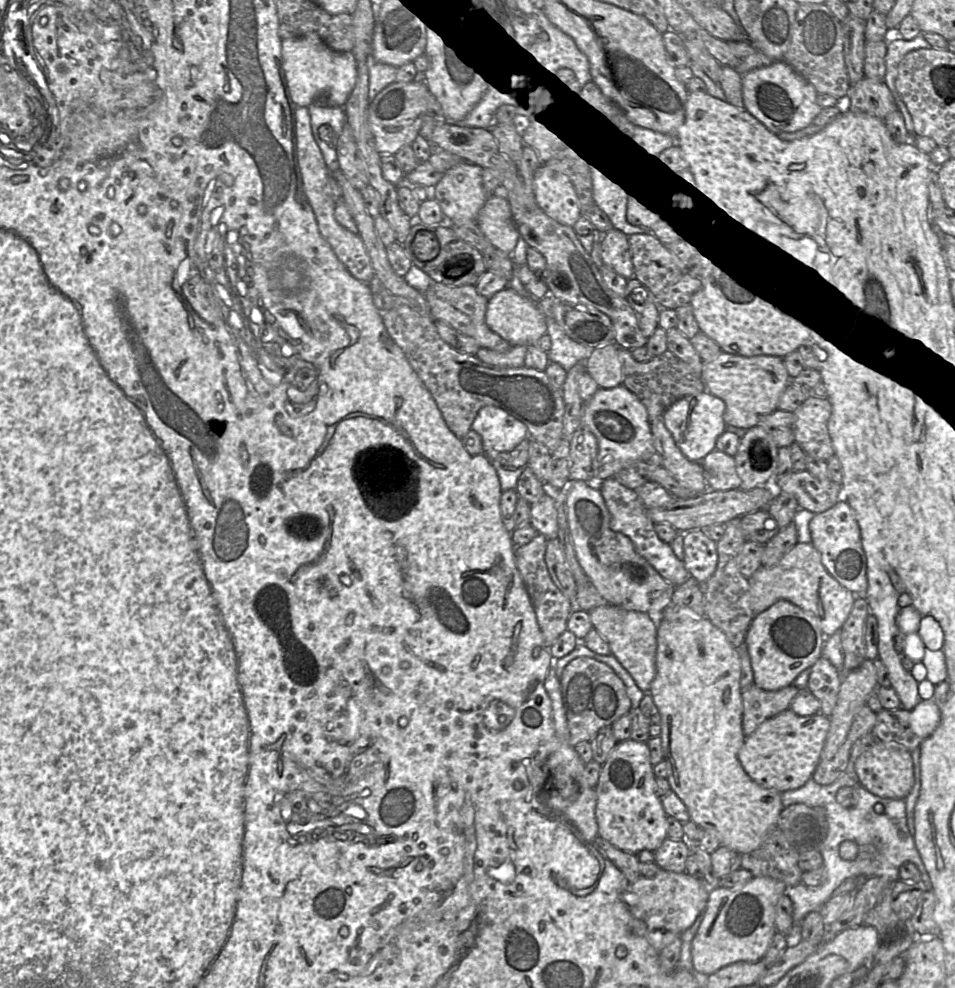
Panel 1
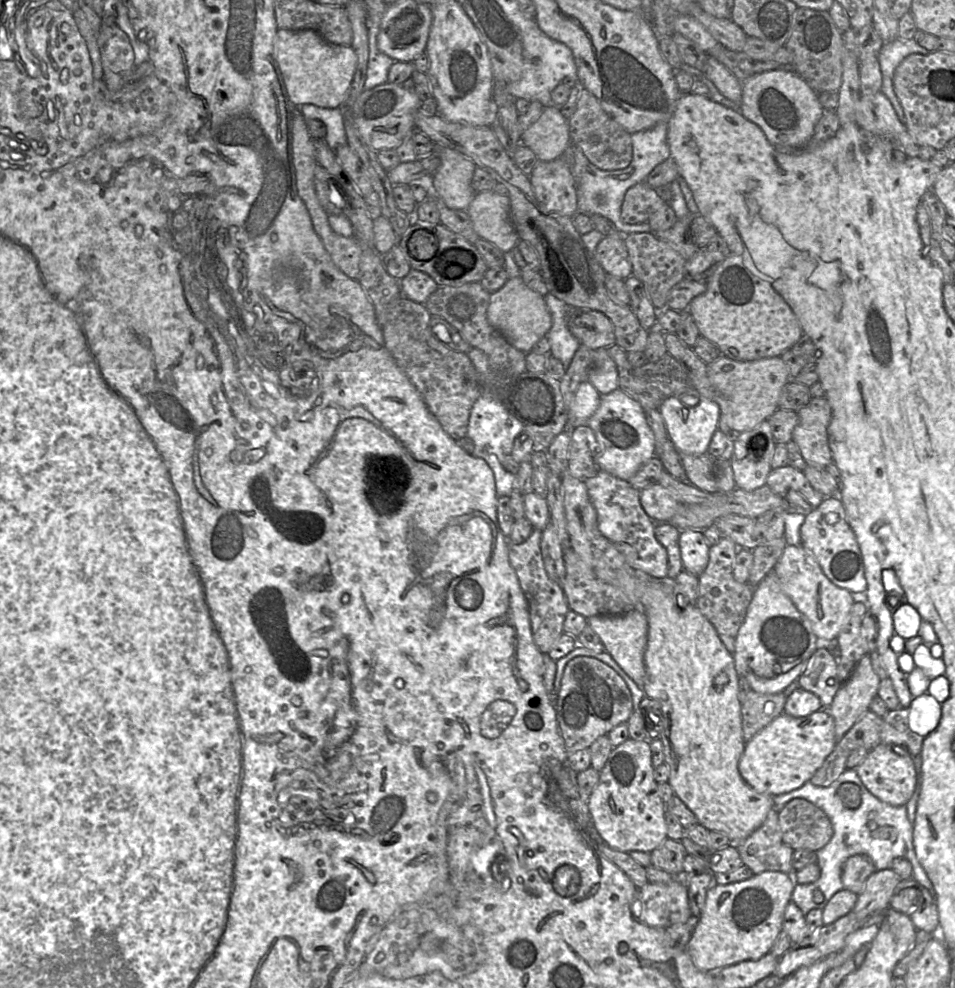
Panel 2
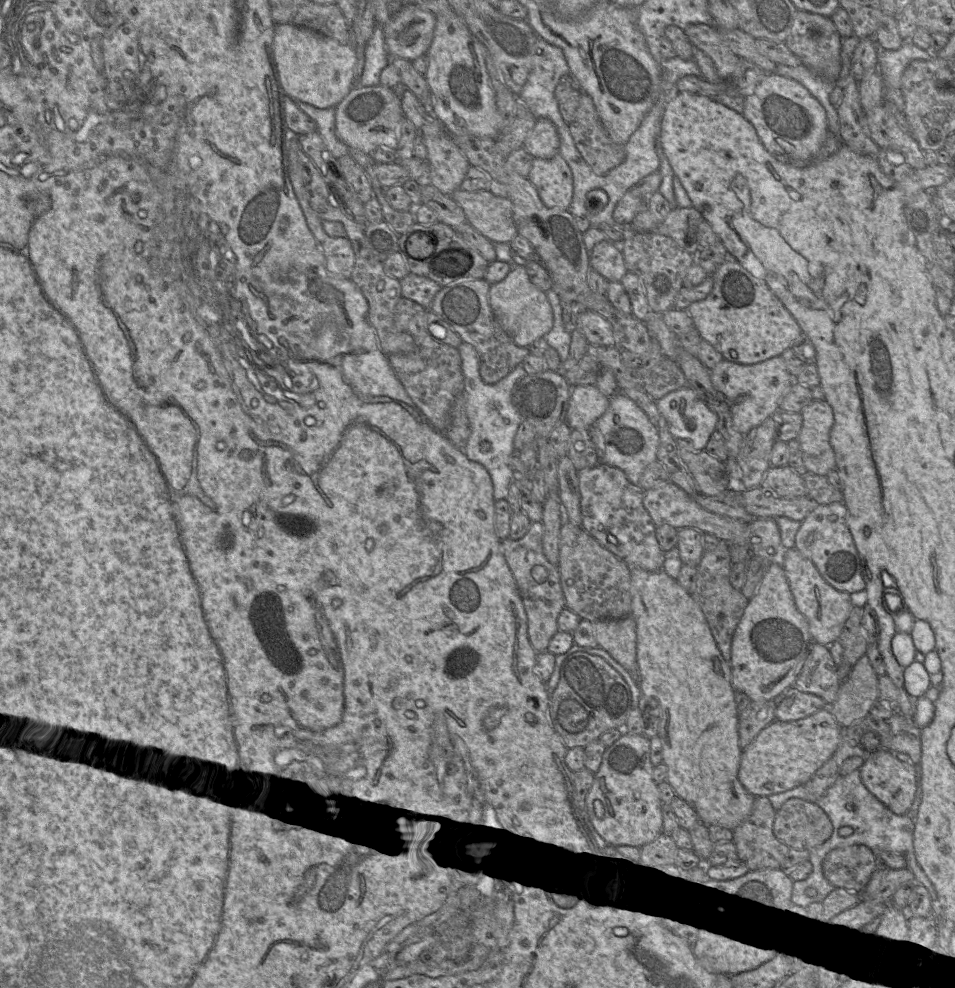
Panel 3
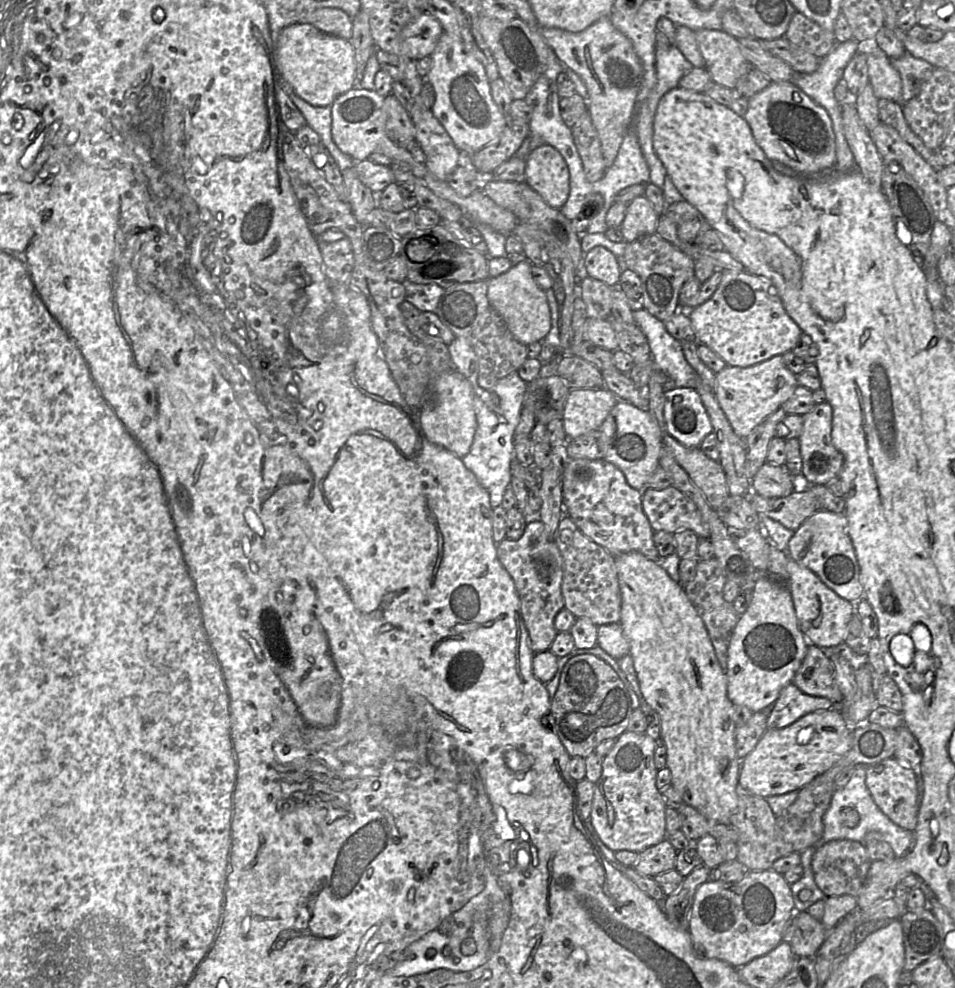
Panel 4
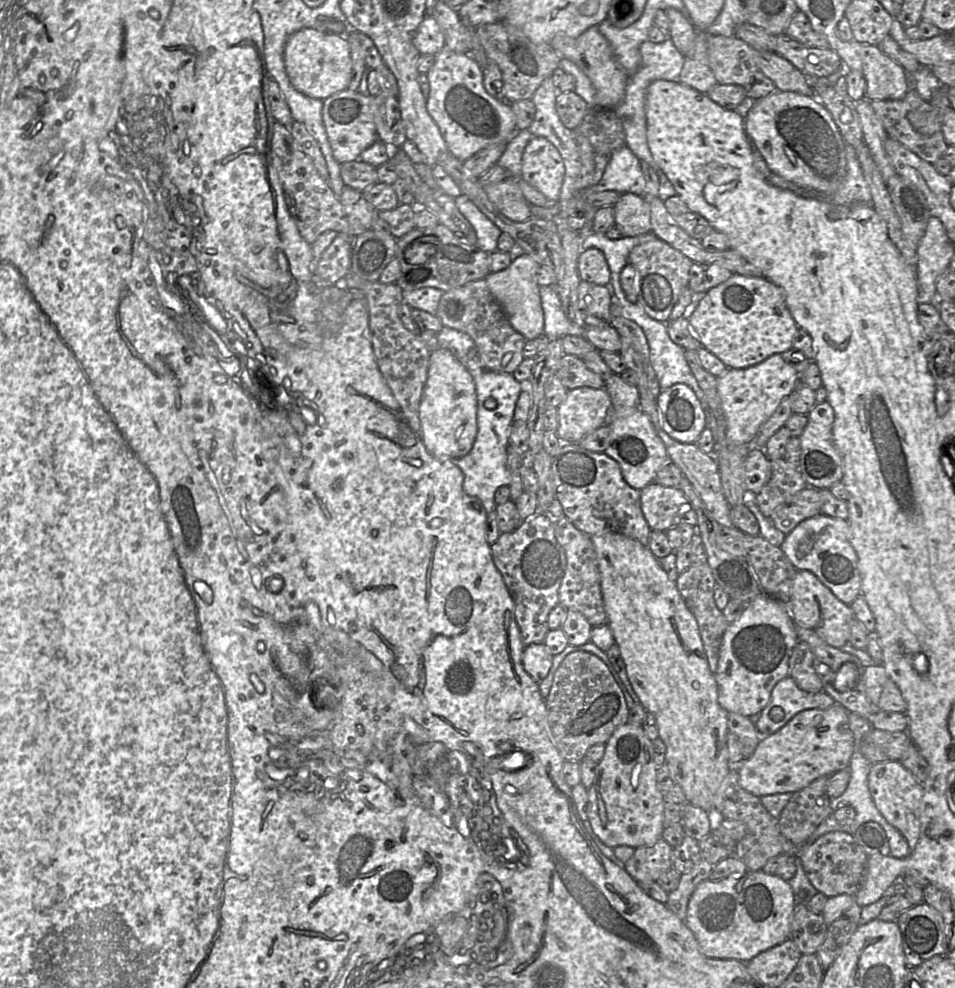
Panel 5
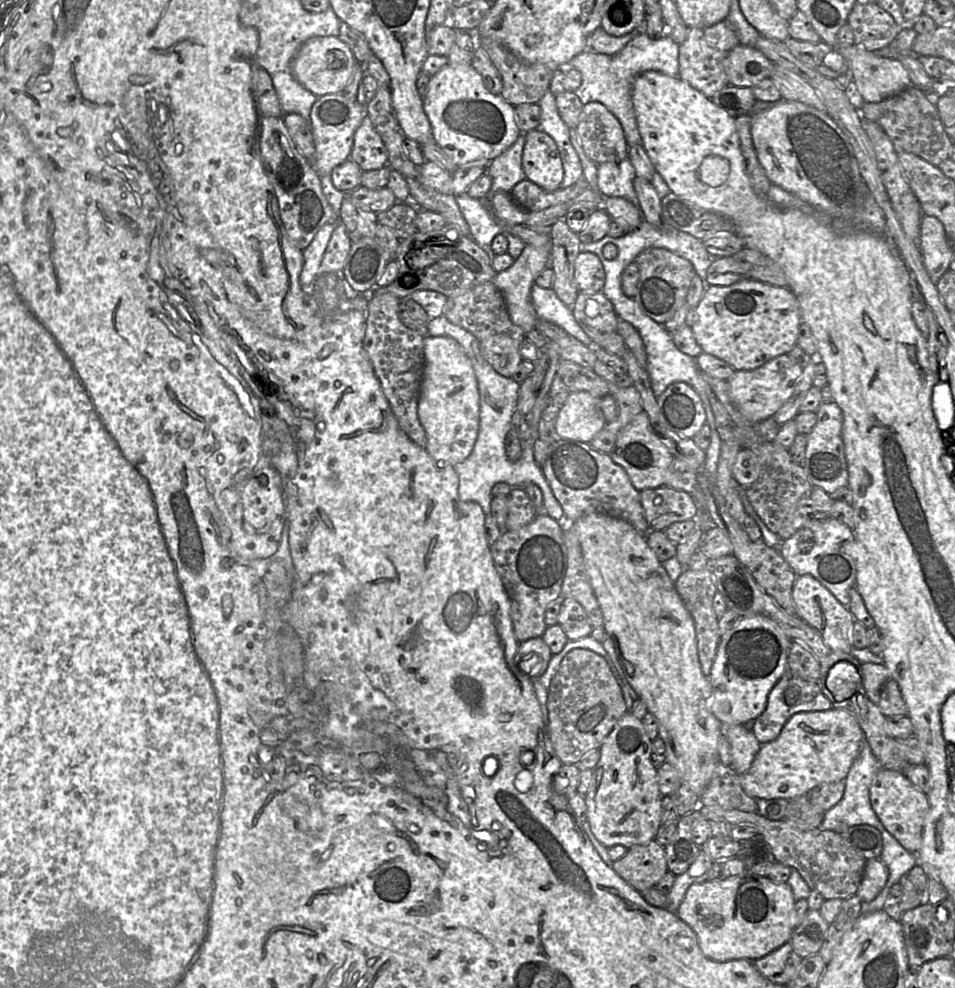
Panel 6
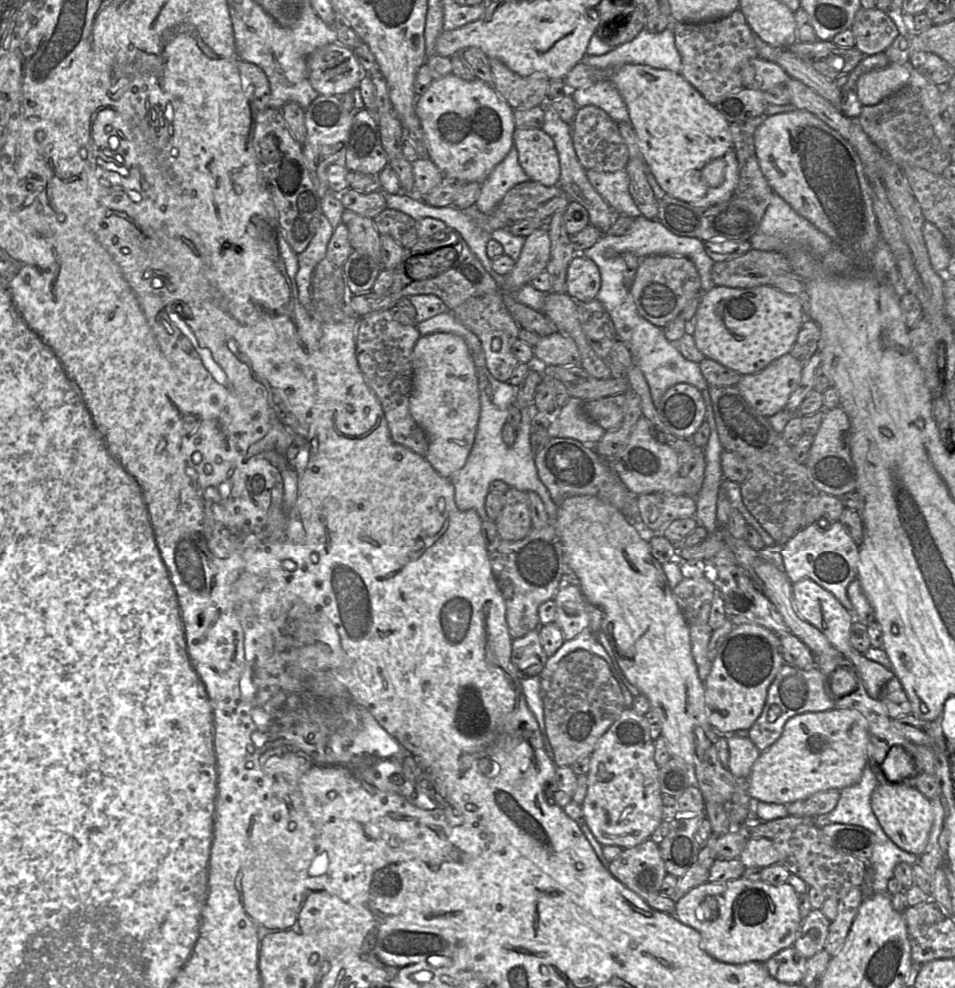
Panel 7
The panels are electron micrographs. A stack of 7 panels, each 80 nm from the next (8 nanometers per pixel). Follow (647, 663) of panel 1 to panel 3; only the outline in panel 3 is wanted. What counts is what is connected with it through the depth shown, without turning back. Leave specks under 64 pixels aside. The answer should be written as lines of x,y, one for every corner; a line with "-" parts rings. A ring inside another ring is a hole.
628,616
618,620
600,620
593,623
598,647
616,662
638,676
636,622

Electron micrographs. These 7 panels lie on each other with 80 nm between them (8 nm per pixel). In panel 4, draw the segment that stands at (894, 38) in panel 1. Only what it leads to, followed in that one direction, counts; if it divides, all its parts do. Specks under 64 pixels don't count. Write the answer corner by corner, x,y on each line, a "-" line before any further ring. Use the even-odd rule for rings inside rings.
907,51
900,58
891,59
891,65
898,71
902,80
902,97
898,102
902,106
918,94
921,84
931,76
935,68

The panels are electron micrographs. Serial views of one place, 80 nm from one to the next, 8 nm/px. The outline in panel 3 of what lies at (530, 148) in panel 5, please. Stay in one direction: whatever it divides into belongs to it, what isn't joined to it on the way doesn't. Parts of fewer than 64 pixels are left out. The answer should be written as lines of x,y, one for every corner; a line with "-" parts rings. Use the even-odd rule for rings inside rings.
557,154
547,159
534,158
527,177
546,207
568,210
573,197
573,176
563,157

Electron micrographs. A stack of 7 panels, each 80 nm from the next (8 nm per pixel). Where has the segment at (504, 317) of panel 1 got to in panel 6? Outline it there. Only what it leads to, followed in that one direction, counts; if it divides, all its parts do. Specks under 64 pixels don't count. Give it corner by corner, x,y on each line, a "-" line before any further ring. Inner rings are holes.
526,245
513,264
496,273
492,280
504,297
511,321
525,334
534,330
539,320
531,299
532,286
539,273
549,266
548,252

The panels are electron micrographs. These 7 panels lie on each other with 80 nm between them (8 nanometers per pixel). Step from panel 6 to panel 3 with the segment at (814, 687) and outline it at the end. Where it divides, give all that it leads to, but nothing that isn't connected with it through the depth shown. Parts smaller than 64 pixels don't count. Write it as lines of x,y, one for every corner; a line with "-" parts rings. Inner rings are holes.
795,686
784,691
782,696
775,711
775,718
778,721
788,722
803,719
819,710
829,708
821,697
801,692

